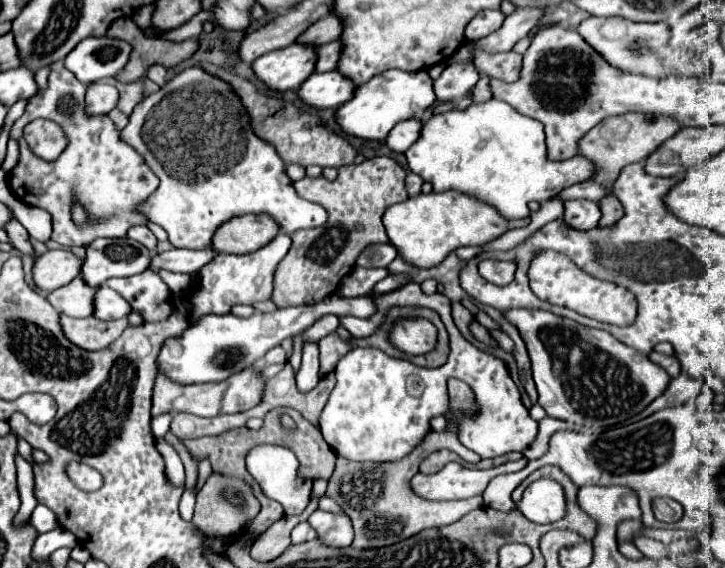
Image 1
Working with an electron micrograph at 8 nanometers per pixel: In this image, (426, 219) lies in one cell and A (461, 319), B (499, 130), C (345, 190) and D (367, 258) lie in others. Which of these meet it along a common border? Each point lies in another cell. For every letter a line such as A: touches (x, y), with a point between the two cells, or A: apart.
A: apart
B: touches (480, 202)
C: touches (384, 212)
D: touches (394, 247)

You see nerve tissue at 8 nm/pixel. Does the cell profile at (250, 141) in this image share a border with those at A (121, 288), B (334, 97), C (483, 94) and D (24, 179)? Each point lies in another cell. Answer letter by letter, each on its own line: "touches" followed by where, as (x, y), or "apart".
A: apart
B: apart
C: apart
D: touches (148, 167)

